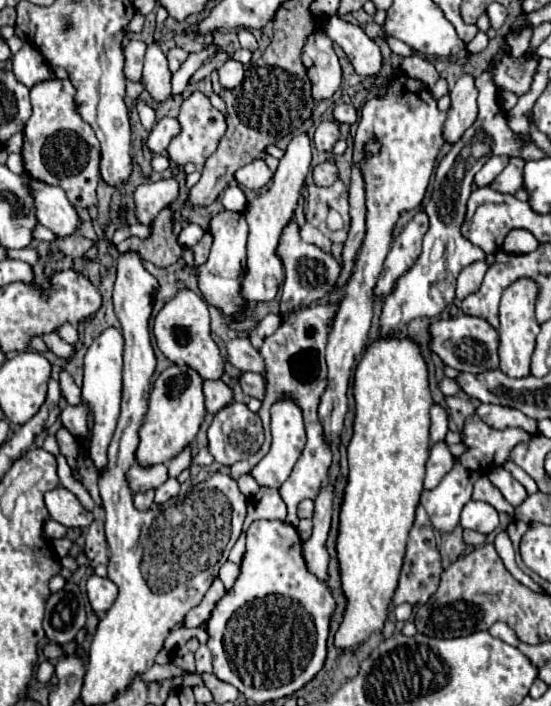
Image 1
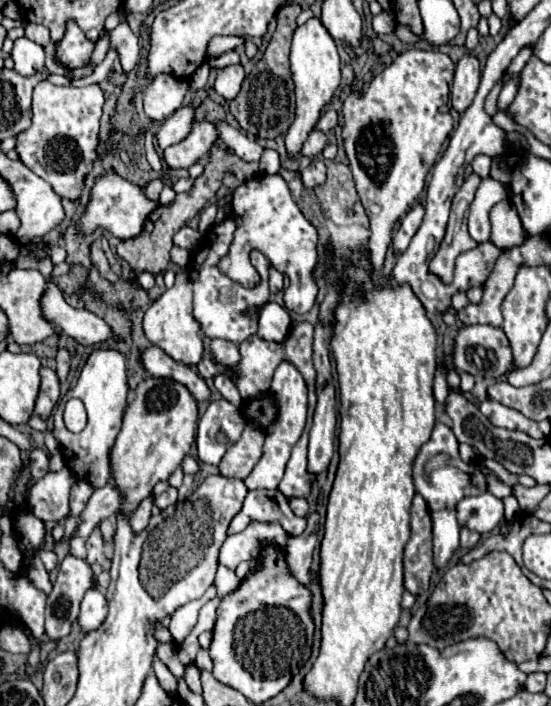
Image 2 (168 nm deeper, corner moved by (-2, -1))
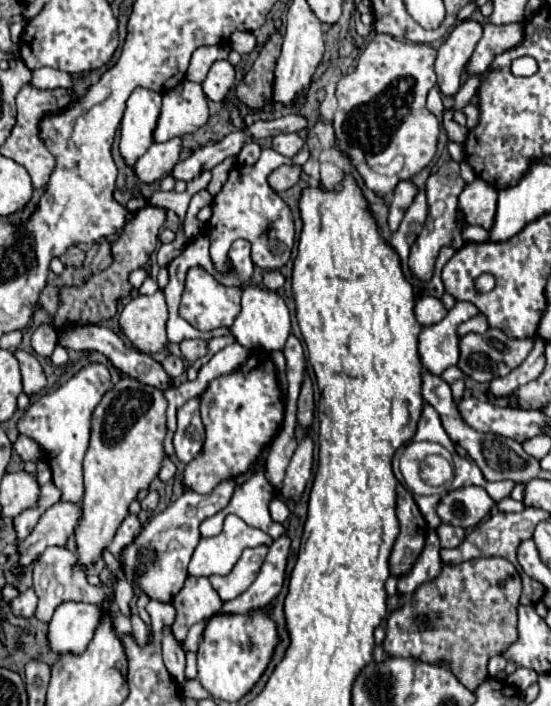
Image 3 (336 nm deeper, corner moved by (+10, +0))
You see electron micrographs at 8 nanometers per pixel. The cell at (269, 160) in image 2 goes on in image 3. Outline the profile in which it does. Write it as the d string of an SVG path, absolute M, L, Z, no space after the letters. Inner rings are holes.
M250 141L250 143L246 143L246 145L242 147L242 151L238 153L238 163L240 163L240 165L254 165L254 163L260 159L260 153L262 153L260 145L258 145L256 141Z

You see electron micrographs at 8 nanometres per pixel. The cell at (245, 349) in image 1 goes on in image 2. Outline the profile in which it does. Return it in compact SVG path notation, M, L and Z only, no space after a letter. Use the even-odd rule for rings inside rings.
M210 340L210 352L214 356L214 360L222 366L234 366L240 360L240 352L236 348L236 344L228 342L228 340Z

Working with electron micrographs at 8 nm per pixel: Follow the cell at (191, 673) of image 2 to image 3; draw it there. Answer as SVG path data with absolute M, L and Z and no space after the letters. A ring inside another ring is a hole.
M164 629L162 655L164 655L164 665L166 665L168 673L172 675L172 679L176 679L176 683L182 683L184 681L184 667L186 667L184 649L176 643L170 629Z

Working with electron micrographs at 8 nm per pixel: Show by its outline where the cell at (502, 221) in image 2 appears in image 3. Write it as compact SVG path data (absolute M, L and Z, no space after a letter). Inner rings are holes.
M476 179L474 183L466 185L460 193L458 207L464 211L468 223L480 225L486 231L490 231L496 217L496 199L498 189L482 179Z

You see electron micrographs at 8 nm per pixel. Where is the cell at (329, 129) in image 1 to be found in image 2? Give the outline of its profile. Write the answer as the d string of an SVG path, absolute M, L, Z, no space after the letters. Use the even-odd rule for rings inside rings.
M312 130L312 132L308 134L308 138L306 138L306 142L302 144L300 154L306 156L306 158L314 158L314 156L318 156L318 154L322 152L324 146L326 146L326 136L324 136L324 132Z

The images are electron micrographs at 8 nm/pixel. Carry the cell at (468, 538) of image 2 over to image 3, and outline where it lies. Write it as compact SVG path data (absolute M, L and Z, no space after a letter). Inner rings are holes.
M442 523L436 531L438 531L442 547L458 547L466 537L466 531L462 527L454 527L454 525L444 525Z

